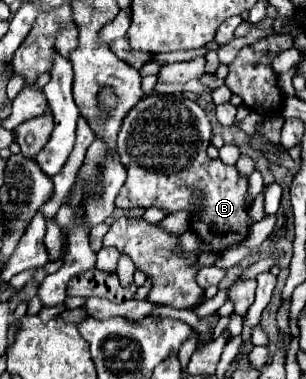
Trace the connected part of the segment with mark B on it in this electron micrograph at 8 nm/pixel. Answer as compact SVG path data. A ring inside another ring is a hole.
M157 92L157 94L145 96L145 100L141 100L141 104L137 104L137 108L129 112L129 116L125 116L117 138L117 150L127 170L127 180L119 190L115 204L119 208L155 206L155 208L165 208L169 214L177 210L187 210L191 214L193 232L201 242L211 244L211 240L217 236L221 238L221 252L225 252L229 246L241 244L253 226L253 218L249 216L251 204L247 200L249 180L241 176L235 166L225 166L219 158L211 160L207 156L209 140L211 140L211 124L201 106L187 100L179 92L177 94ZM195 192L201 192L201 198L197 198Z

